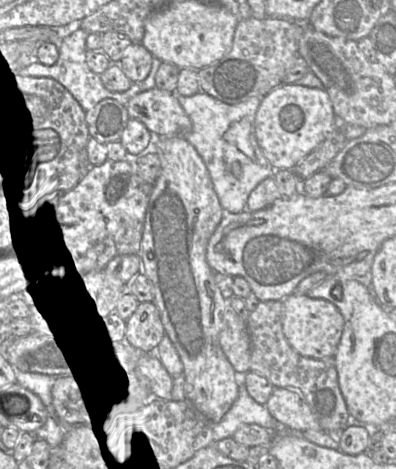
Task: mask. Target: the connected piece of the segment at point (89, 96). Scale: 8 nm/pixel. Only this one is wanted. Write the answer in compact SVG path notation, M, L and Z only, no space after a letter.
M77 29L71 34L59 40L58 43L58 59L55 64L45 66L35 60L28 62L22 69L16 73L19 78L51 78L64 86L76 99L85 112L92 109L98 102L111 98L126 106L129 100L136 94L141 92L138 83L132 82L128 90L124 92L111 92L107 90L100 78L100 75L90 70L86 63L86 39L90 33L83 29Z

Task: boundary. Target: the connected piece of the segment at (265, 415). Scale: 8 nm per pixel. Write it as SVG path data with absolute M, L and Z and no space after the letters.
M236 374L237 399L222 419L212 425L212 444L232 437L244 425L255 424L269 430L273 434L282 428L271 417L265 405L256 403L249 396L244 385L244 375Z

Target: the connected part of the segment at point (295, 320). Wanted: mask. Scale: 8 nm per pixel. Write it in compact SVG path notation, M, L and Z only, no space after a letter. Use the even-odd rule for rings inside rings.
M292 293L283 300L282 327L289 345L301 356L313 359L334 357L339 345L344 318L338 308L323 299Z

